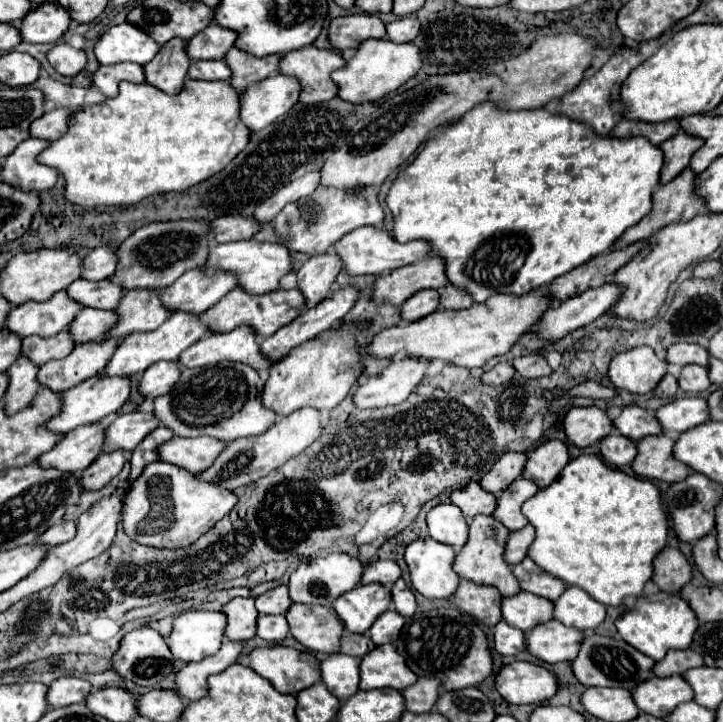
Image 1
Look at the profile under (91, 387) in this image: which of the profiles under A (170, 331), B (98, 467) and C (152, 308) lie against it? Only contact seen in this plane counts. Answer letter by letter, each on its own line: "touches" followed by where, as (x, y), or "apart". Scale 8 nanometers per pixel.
A: touches (112, 377)
B: apart
C: apart

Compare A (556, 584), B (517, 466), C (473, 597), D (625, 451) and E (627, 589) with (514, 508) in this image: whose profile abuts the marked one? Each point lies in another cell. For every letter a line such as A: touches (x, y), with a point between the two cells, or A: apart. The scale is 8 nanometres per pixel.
A: apart
B: touches (509, 484)
C: apart
D: apart
E: touches (524, 503)

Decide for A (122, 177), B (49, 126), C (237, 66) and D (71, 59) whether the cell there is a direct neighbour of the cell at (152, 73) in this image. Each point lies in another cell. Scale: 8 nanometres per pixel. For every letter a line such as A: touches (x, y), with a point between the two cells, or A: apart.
A: touches (163, 90)
B: apart
C: apart
D: apart

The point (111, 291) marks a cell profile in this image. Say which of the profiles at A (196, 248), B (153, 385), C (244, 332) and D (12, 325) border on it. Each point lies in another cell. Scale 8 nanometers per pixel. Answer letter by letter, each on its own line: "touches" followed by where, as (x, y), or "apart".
A: touches (116, 284)
B: apart
C: apart
D: touches (72, 299)

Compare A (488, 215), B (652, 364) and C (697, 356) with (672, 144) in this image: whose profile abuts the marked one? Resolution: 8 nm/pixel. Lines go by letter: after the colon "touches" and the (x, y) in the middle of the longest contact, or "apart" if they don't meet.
A: touches (661, 164)
B: apart
C: apart

